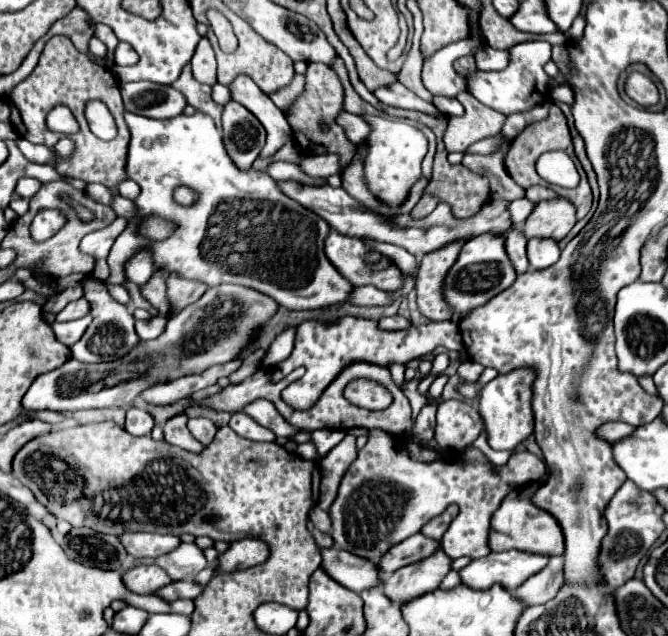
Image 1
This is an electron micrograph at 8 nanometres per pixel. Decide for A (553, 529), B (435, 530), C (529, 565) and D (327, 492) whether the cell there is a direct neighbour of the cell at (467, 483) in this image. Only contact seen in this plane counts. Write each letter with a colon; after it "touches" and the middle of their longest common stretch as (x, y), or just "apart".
A: touches (497, 508)
B: touches (441, 513)
C: touches (481, 557)
D: touches (341, 481)

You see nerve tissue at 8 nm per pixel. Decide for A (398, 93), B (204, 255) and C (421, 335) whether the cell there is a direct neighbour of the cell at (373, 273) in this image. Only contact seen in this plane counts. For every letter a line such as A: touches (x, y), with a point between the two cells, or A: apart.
A: apart
B: touches (333, 264)
C: apart

